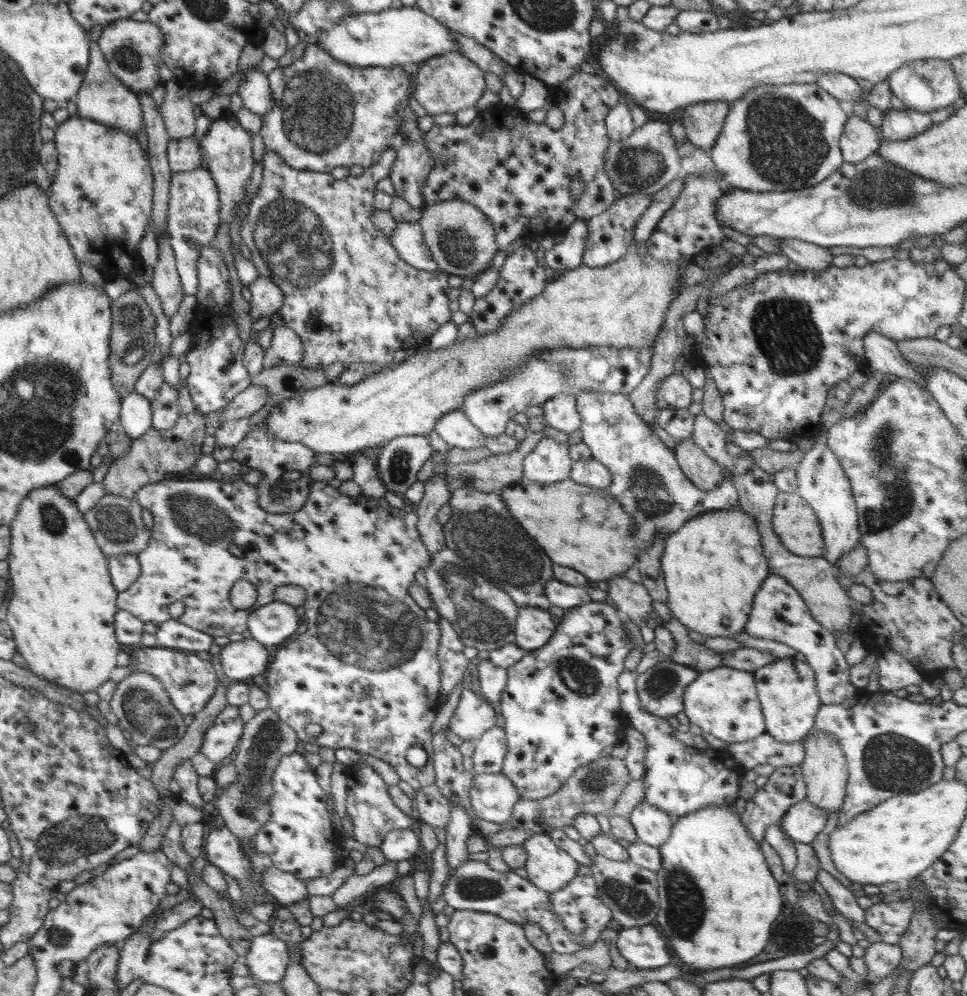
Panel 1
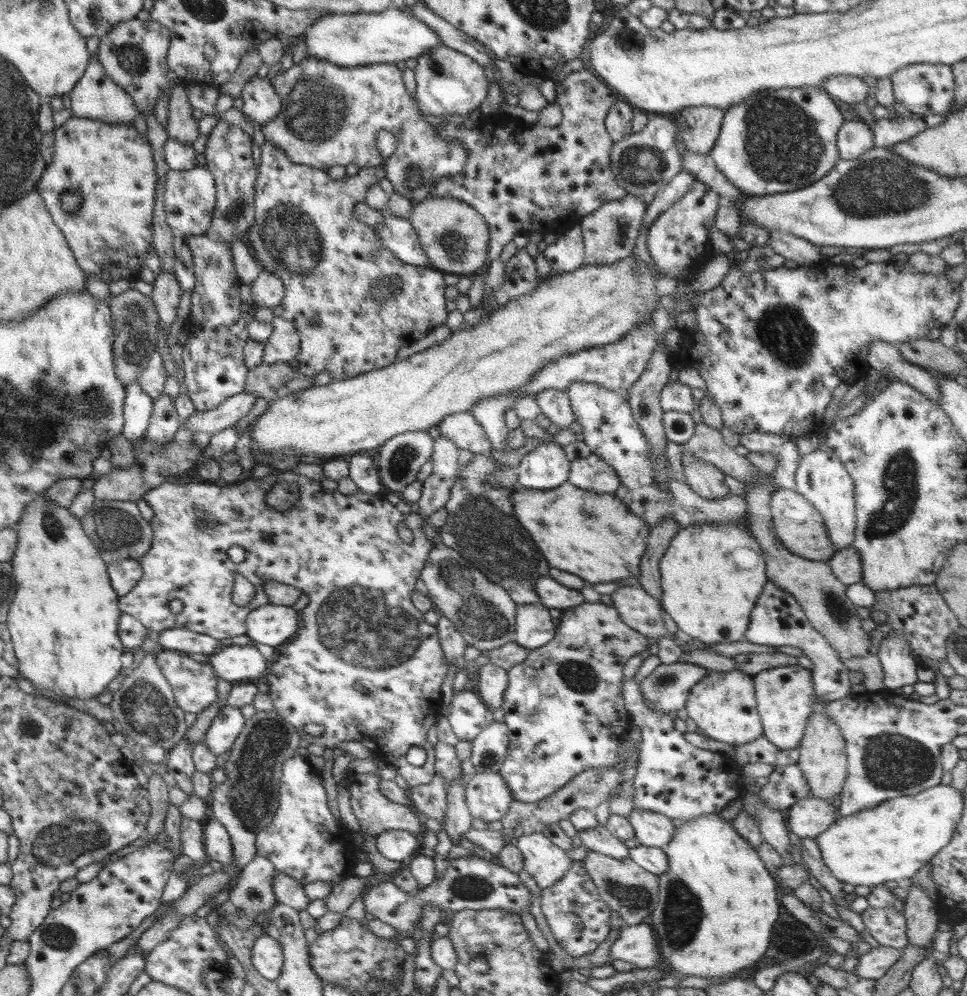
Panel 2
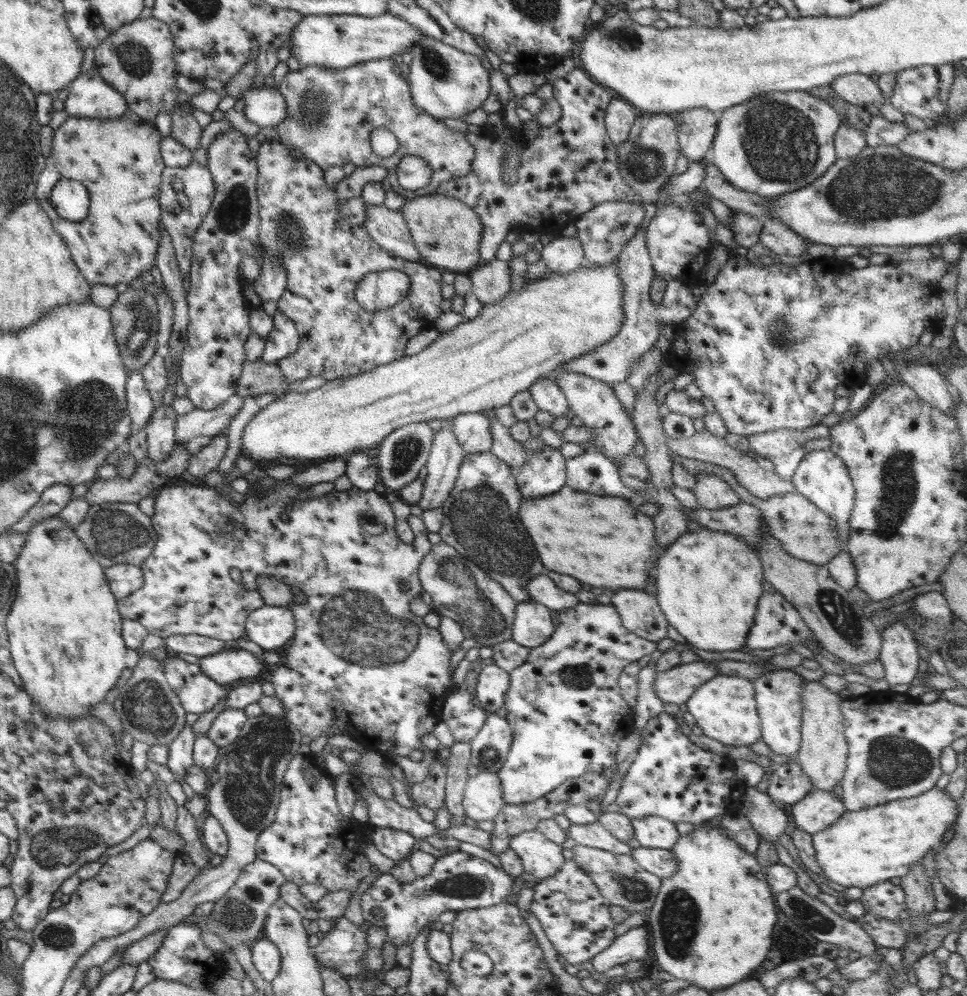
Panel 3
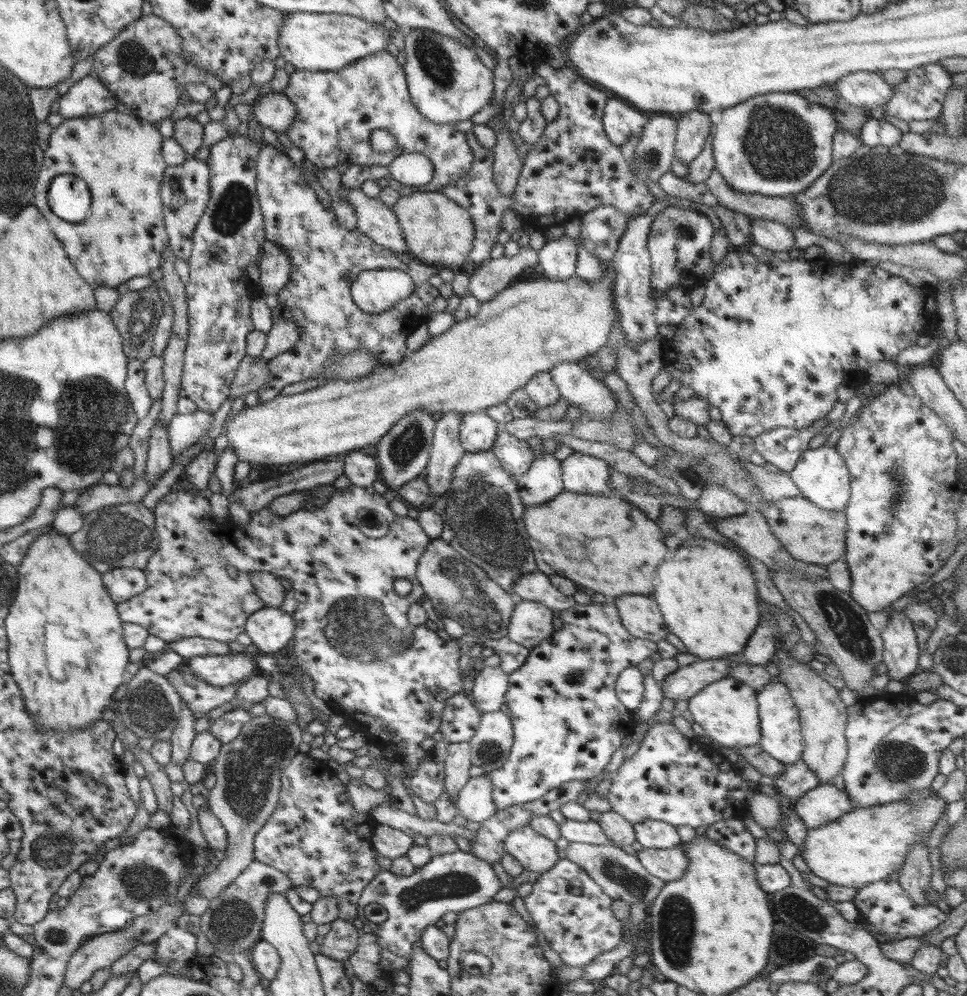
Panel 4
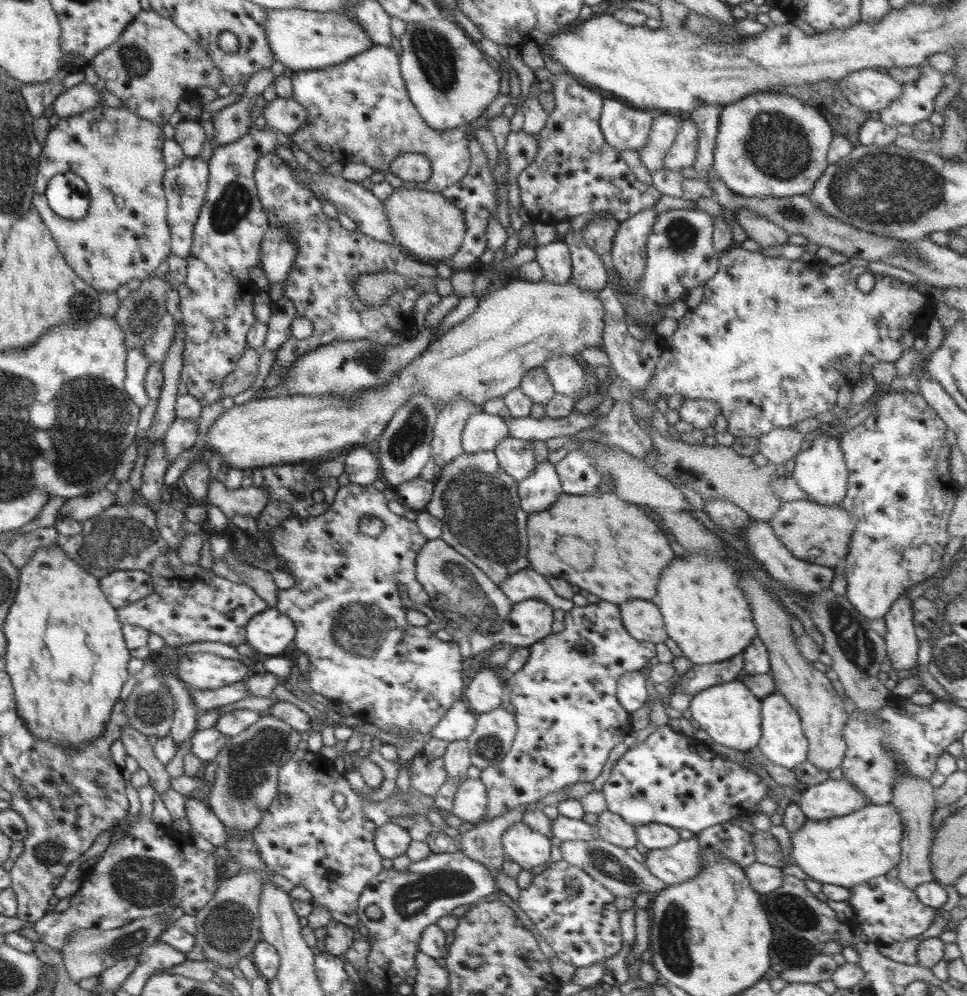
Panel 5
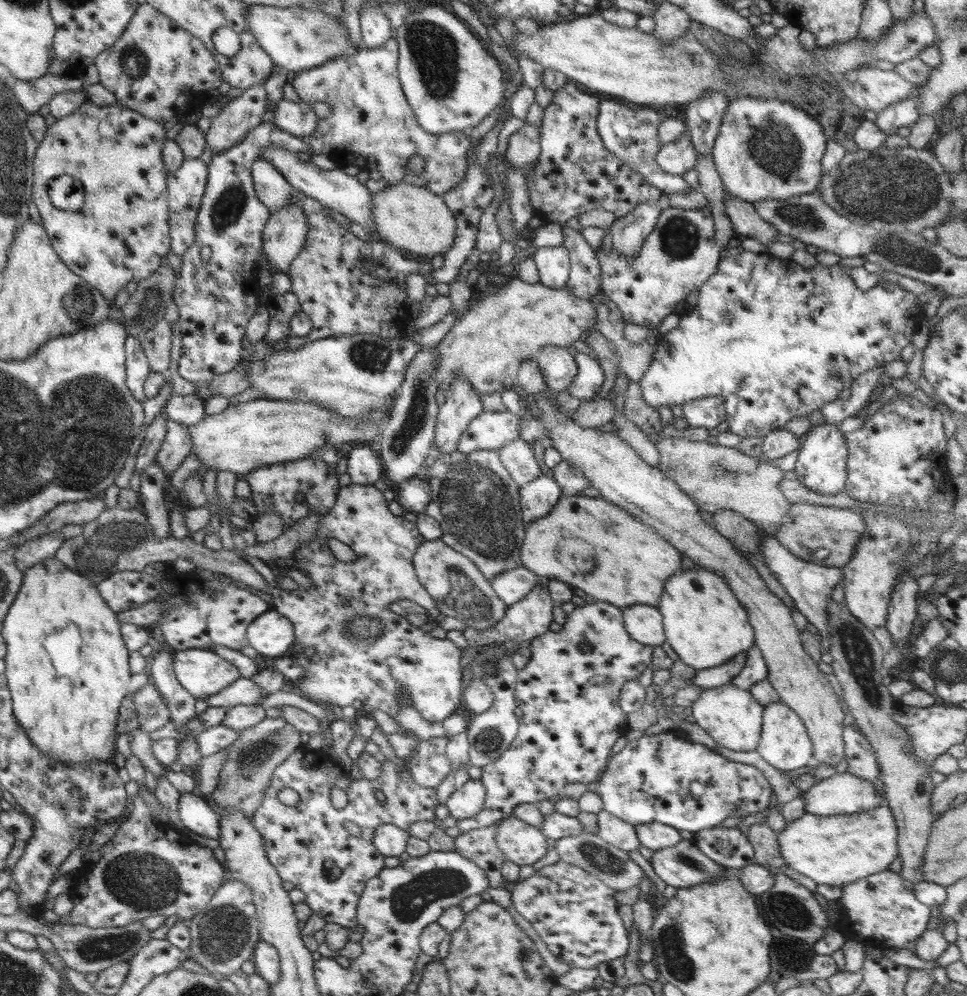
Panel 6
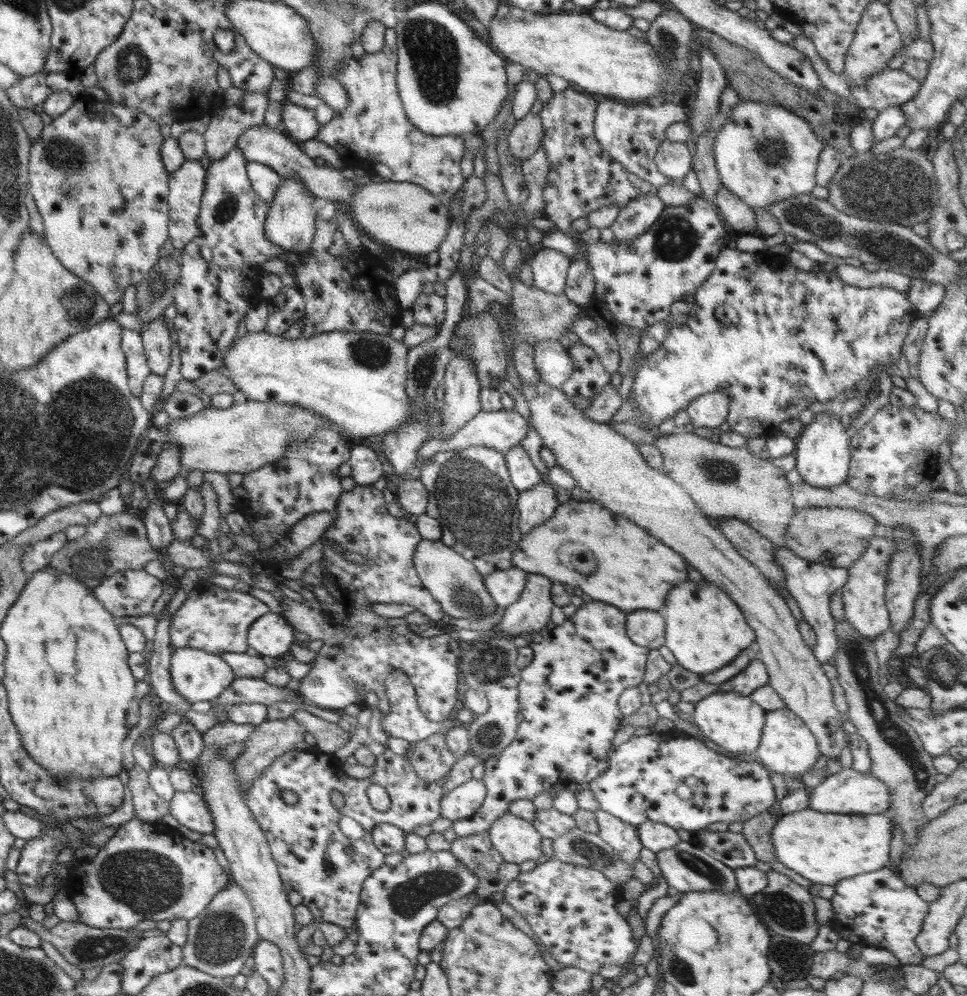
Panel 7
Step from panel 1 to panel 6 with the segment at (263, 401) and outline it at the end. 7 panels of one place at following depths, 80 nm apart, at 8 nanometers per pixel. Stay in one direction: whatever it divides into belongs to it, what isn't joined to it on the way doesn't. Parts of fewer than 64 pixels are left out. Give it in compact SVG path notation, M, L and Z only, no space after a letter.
M179 422L166 423L167 434L164 442L162 442L160 450L157 452L156 461L160 463L163 473L168 476L172 474L179 464L184 462L184 458L193 450L193 442L188 436L186 425L181 425Z

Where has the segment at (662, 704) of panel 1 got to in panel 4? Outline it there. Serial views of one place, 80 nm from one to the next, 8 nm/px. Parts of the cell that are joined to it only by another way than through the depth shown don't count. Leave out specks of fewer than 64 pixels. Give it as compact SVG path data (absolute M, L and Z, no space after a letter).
M723 658L720 660L697 660L693 664L690 664L690 666L682 666L682 668L678 668L673 674L668 674L664 682L662 682L661 692L663 697L672 699L675 702L680 700L688 701L692 696L700 692L702 688L706 688L708 684L730 677L730 670L732 670L732 666L736 665L737 663L723 660Z

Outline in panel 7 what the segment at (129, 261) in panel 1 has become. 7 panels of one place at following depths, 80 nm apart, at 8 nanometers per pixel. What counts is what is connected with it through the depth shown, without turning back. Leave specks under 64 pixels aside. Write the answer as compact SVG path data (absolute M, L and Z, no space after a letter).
M86 95L76 98L74 104L64 114L53 118L52 122L42 129L41 135L32 141L28 164L28 187L44 224L44 240L46 240L46 244L51 248L54 256L72 274L91 284L110 307L122 300L129 286L137 285L143 278L146 278L147 274L150 274L151 268L161 258L160 248L169 239L168 222L170 218L167 202L169 196L169 173L164 168L162 158L160 158L160 149L164 141L165 139L160 133L159 124L140 109L114 104L109 100L96 101L93 97Z

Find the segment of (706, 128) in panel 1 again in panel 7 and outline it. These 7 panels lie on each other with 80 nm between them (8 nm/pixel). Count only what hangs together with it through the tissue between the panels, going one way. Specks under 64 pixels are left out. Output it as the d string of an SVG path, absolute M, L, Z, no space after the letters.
M665 139L658 147L654 163L658 172L672 178L674 183L679 183L692 170L692 152L691 143L672 142Z

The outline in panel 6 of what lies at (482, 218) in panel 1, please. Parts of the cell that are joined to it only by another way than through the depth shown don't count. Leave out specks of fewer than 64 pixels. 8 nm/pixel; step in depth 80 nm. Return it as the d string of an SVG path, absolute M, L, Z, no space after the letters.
M407 183L388 185L384 191L370 194L370 206L375 234L382 241L401 248L406 253L444 256L454 245L456 222L453 212L450 212L441 196L430 193L430 190Z

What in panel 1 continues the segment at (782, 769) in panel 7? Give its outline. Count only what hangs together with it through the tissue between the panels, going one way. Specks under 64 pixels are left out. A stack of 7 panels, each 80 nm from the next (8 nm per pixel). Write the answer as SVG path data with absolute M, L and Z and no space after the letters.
M795 656L785 657L758 668L753 673L753 678L766 733L778 742L788 744L806 737L815 724L816 714L822 704L816 692L816 680L812 668L806 662L796 660Z

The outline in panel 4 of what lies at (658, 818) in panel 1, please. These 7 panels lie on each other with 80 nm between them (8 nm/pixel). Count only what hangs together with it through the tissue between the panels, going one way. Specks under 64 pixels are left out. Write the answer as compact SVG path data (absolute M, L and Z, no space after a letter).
M650 819L633 824L636 840L646 848L668 849L681 844L676 827L677 825Z

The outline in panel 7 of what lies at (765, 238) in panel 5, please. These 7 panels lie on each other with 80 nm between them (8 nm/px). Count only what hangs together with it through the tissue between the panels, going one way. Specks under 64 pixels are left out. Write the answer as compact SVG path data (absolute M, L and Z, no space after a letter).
M722 184L718 187L718 193L716 193L716 199L714 200L716 200L719 216L730 233L736 232L761 236L761 233L757 231L757 212Z

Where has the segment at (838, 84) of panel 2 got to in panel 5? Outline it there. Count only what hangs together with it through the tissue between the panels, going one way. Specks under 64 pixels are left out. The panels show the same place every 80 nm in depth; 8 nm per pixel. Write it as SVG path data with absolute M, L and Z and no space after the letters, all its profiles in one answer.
M877 69L858 70L837 83L848 102L870 113L886 108L903 91L903 83Z

